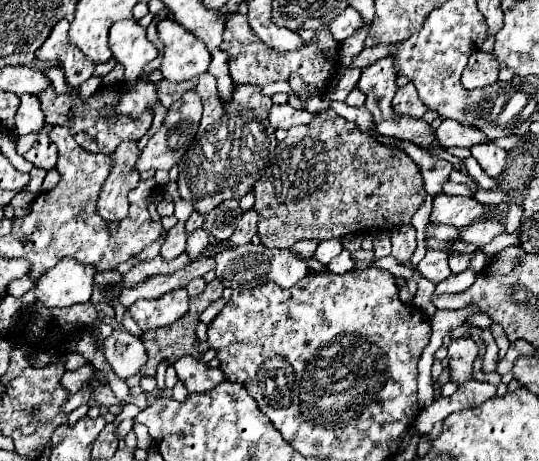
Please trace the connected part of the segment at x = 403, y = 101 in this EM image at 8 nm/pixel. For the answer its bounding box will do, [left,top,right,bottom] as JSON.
[392,83,428,117]

